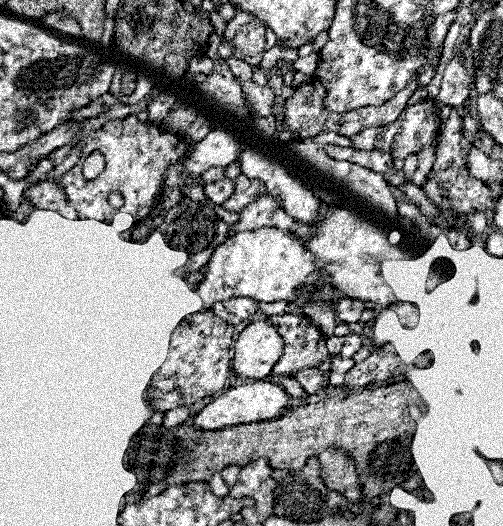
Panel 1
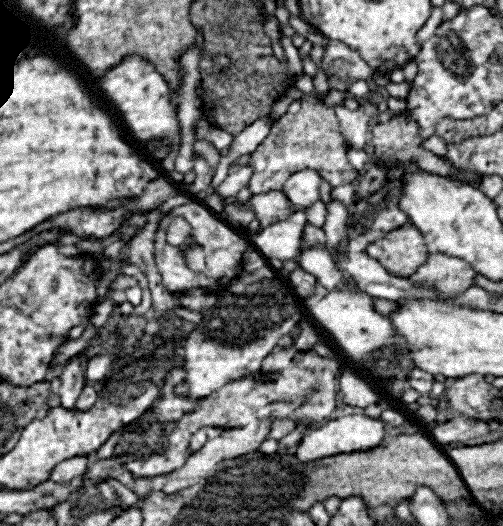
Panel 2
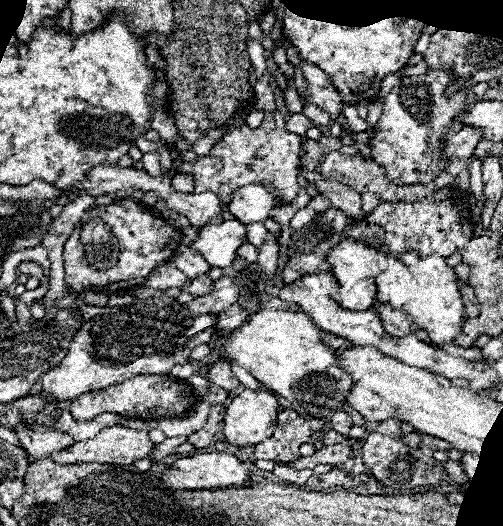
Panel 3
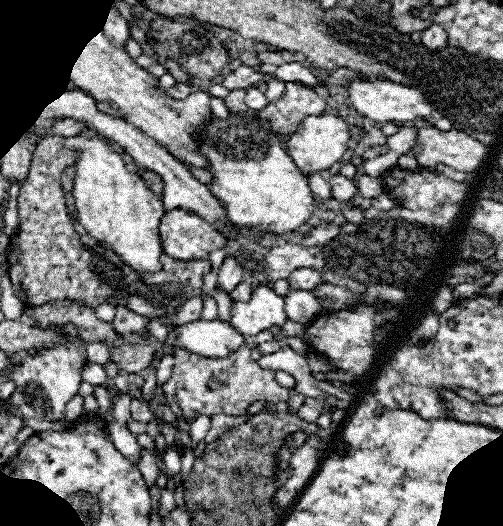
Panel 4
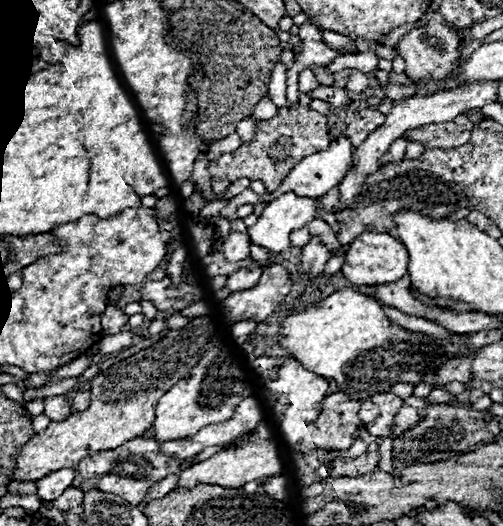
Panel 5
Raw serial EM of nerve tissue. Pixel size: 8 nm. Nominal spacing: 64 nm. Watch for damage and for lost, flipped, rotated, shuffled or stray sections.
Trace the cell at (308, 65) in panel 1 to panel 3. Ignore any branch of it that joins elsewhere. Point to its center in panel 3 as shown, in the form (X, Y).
(356, 123)

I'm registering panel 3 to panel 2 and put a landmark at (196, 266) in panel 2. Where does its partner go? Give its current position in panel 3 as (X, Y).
(102, 264)

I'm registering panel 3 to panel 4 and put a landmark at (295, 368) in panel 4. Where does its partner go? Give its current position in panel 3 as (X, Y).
(177, 199)

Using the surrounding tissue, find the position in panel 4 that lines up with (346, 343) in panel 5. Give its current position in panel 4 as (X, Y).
(250, 173)

